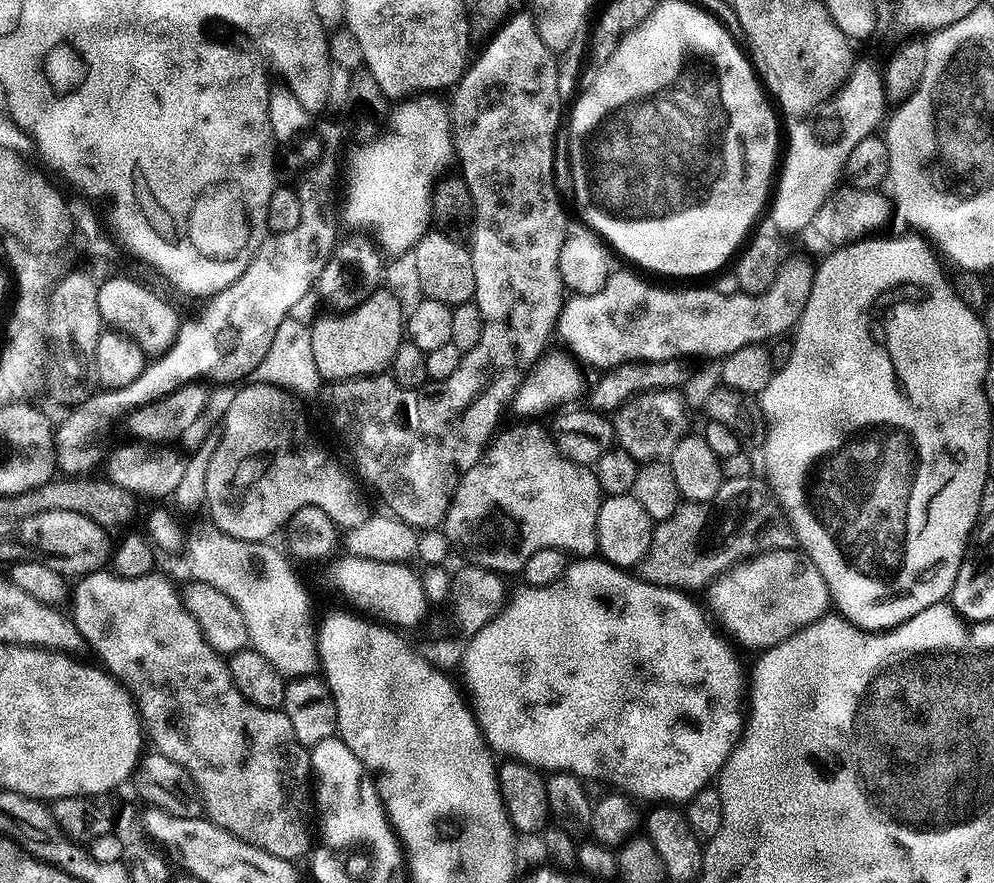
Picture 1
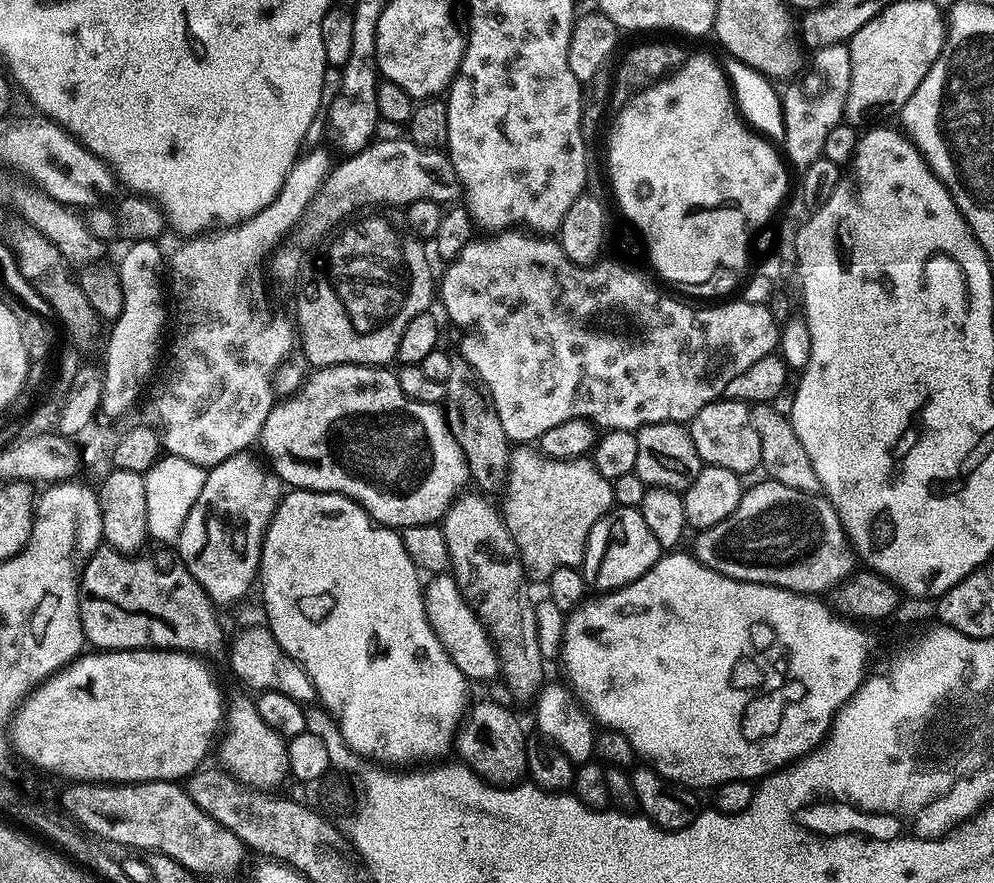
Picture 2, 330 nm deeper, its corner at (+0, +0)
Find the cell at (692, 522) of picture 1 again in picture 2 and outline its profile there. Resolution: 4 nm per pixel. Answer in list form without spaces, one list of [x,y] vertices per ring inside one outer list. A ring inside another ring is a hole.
[[[771,478],[747,489],[730,518],[697,536],[694,555],[706,567],[735,580],[772,584],[791,592],[825,594],[831,588],[839,589],[858,568],[844,522],[827,499],[782,486]]]

